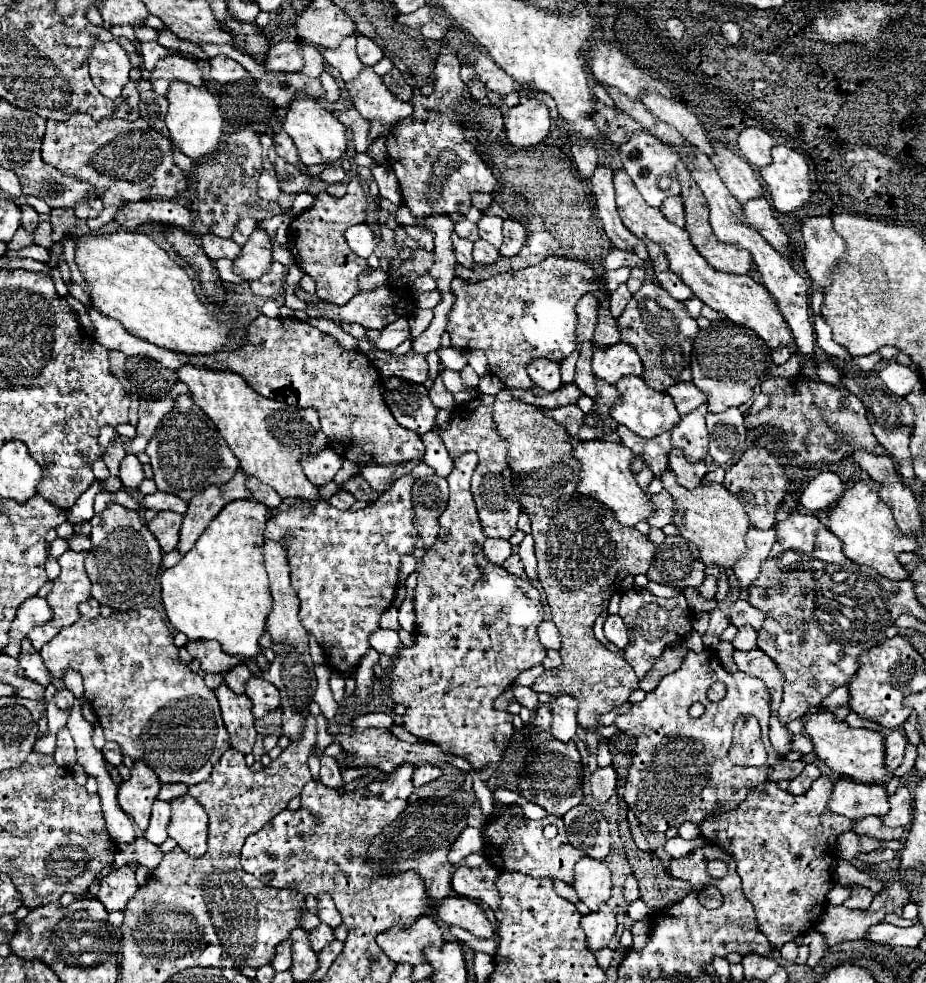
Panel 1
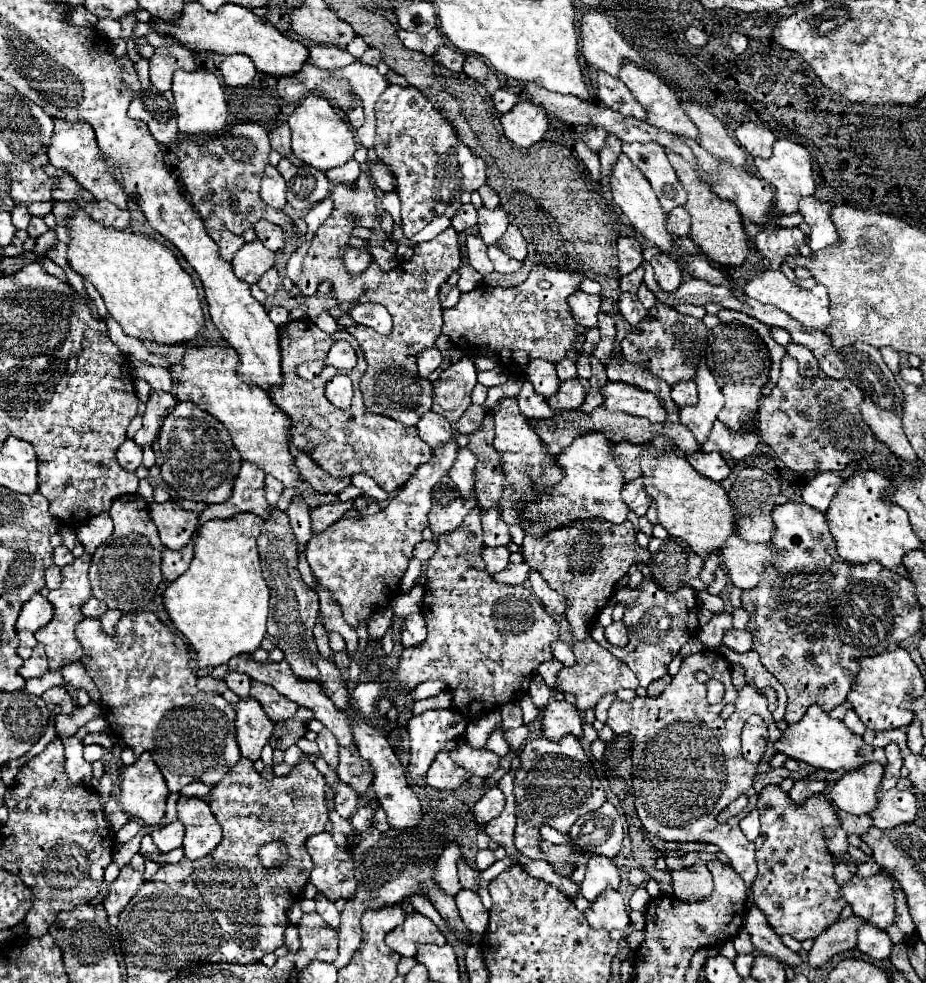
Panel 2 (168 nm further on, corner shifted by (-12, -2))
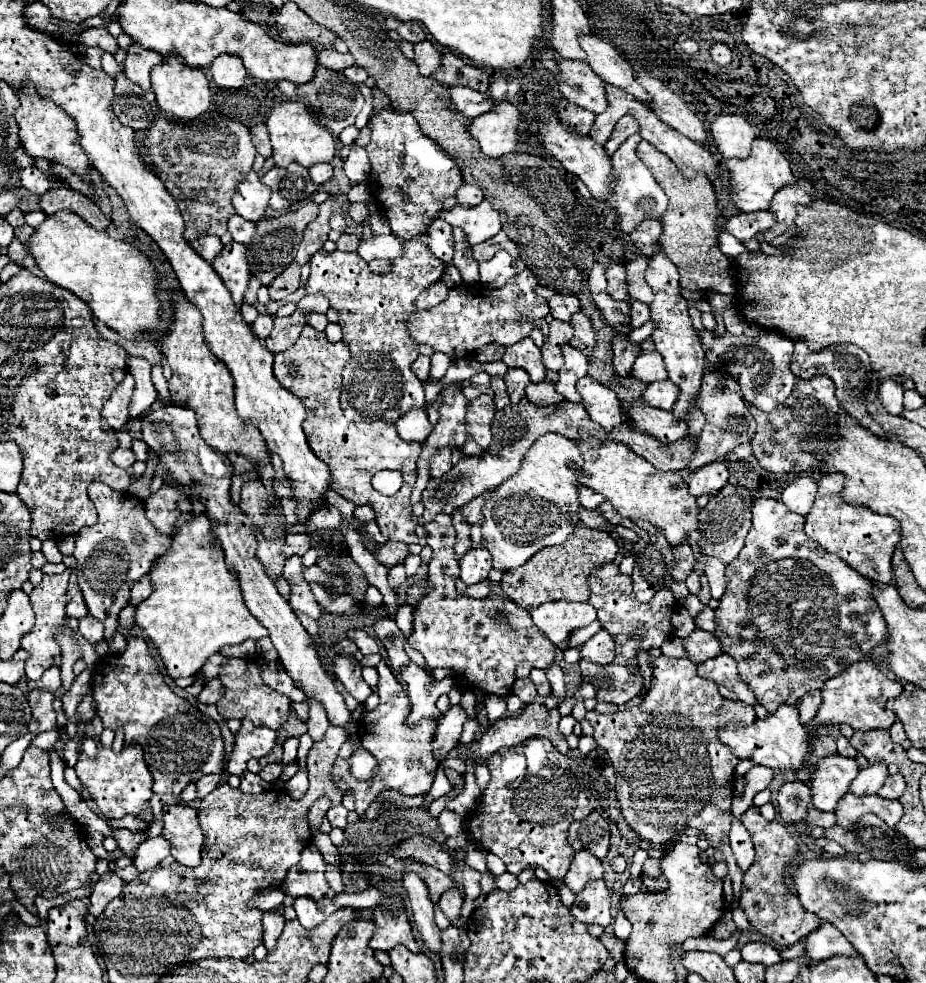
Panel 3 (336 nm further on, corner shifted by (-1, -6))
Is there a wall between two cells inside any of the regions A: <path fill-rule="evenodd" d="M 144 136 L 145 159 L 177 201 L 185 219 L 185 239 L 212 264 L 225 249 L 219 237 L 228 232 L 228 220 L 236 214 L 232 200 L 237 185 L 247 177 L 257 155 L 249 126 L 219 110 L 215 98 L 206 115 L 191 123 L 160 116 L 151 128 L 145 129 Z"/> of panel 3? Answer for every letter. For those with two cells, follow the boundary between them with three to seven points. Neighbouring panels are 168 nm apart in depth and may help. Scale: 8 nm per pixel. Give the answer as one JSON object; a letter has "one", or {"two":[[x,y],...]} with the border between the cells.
{"A":{"two":[[218,237],[205,234],[190,242]]}}

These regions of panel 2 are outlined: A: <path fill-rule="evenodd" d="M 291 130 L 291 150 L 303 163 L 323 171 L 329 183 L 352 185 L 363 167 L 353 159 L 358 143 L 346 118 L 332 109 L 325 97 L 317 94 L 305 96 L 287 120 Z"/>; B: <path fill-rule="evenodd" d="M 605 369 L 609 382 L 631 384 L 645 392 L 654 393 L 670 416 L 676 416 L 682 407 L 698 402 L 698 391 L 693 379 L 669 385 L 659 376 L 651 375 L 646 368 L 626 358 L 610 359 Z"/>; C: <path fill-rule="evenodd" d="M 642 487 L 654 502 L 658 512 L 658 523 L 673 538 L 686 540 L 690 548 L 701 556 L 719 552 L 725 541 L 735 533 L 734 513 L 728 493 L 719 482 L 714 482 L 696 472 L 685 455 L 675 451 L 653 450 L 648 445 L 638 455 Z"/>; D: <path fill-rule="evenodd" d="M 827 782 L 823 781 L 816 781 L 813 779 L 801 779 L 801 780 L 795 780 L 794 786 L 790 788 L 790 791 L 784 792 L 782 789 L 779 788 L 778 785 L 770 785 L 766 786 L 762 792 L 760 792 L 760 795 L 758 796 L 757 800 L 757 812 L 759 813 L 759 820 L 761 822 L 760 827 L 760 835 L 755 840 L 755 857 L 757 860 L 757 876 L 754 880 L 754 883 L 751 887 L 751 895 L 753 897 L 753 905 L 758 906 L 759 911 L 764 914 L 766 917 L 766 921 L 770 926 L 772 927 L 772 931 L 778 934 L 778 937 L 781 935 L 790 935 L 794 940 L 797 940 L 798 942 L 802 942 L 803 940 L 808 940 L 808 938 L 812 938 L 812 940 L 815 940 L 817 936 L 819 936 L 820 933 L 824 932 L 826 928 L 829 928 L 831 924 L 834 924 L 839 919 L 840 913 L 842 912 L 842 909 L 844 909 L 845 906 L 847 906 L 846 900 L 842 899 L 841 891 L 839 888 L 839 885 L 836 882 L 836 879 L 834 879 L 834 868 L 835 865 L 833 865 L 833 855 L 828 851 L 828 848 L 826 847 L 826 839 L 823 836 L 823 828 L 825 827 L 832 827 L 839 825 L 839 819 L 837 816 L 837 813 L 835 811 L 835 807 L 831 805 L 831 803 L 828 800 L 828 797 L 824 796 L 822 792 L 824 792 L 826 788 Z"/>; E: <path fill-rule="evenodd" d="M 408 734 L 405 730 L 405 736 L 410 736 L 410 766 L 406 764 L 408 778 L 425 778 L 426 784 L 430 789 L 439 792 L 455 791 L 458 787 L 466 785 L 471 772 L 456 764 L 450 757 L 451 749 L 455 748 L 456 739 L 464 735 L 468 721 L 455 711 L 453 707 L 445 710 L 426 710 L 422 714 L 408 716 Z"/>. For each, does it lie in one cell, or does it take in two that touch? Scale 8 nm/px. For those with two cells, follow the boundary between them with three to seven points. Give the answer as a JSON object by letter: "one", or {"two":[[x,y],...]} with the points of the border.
{"A":{"two":[[352,159],[350,158],[341,165],[332,167],[325,172]]},"B":{"two":[[671,385],[669,398],[679,408]]},"C":"one","D":{"two":[[821,793],[815,794],[802,805],[795,803],[788,794]]},"E":{"two":[[455,739],[450,739],[437,752],[425,772],[425,777]]}}

